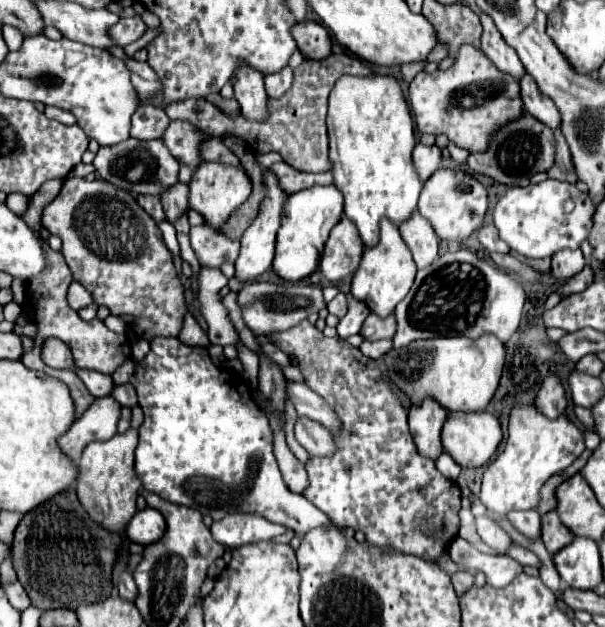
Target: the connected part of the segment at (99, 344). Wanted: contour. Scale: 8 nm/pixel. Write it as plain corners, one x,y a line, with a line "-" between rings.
46,240
40,242
42,248
44,248
44,254
46,254
46,262
48,266
36,276
36,278
30,278
28,280
28,288
26,288
26,298
24,298
24,304
22,304
22,310
26,314
26,318
30,318
30,322
36,324
38,332
34,336
34,348
30,352
26,352
20,360
32,368
32,370
40,370
40,372
46,372
50,376
56,376
58,380
62,380
68,388
70,388
70,394
74,398
75,417
82,416
82,412
94,401
94,397
88,393
85,385
82,383
77,373
73,370
54,370
50,366
46,366
40,358
40,348
42,348
42,342
50,336
54,338
60,338
62,342
66,342
74,354
74,362
78,368
88,368
88,370
98,370
102,374
112,374
128,356
130,356
130,342
124,334
116,334
112,330
108,330
104,326
102,320
92,320
92,322
84,322
76,310
72,310
66,302
66,290
72,282
72,272
64,260
64,256
60,252
54,252

